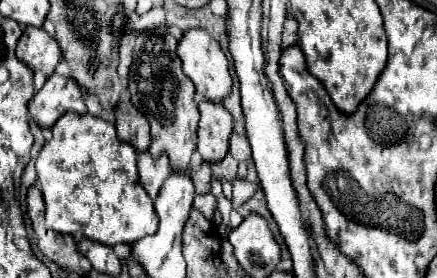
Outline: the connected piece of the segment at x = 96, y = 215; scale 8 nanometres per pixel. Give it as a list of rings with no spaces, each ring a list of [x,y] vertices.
[[[67,112],[55,122],[53,138],[41,148],[37,156],[37,182],[41,186],[47,212],[47,226],[61,234],[83,234],[89,240],[115,246],[119,242],[133,244],[143,236],[155,232],[155,210],[147,192],[137,178],[137,154],[131,144],[121,142],[115,132],[115,124],[91,114]]]

